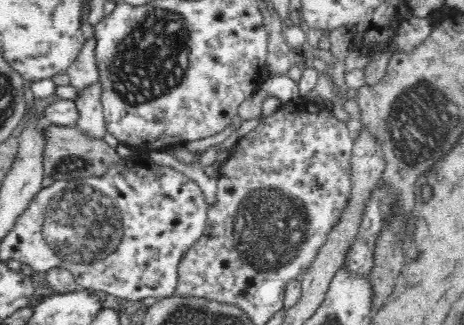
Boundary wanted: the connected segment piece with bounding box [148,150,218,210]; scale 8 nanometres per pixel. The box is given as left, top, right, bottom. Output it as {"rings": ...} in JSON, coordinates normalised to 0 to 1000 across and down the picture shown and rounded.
{"rings":[[[358,462],[349,468],[319,468],[319,486],[328,498],[336,498],[341,511],[362,511],[362,517],[375,517],[392,535],[401,535],[409,554],[418,554],[427,566],[427,578],[440,591],[444,603],[444,628],[448,628],[448,646],[457,640],[457,628],[466,622],[466,585],[470,585],[470,548],[448,548],[448,535],[440,529],[440,511],[435,505],[414,505],[414,511],[397,511],[388,505],[371,474],[362,474]]]}

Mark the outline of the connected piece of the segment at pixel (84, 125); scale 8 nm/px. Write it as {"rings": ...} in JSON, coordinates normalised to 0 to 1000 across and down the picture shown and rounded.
{"rings":[[[207,252],[181,277],[168,283],[168,302],[159,308],[164,332],[168,332],[168,351],[172,351],[172,369],[164,382],[168,400],[177,406],[190,406],[194,418],[207,418],[207,425],[224,425],[233,394],[224,382],[224,326],[220,326],[220,258]]]}

